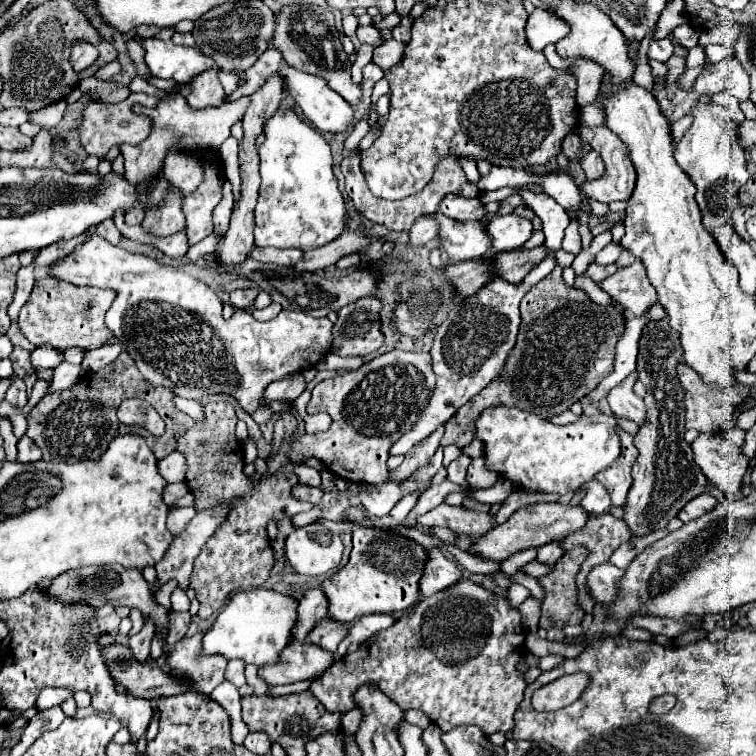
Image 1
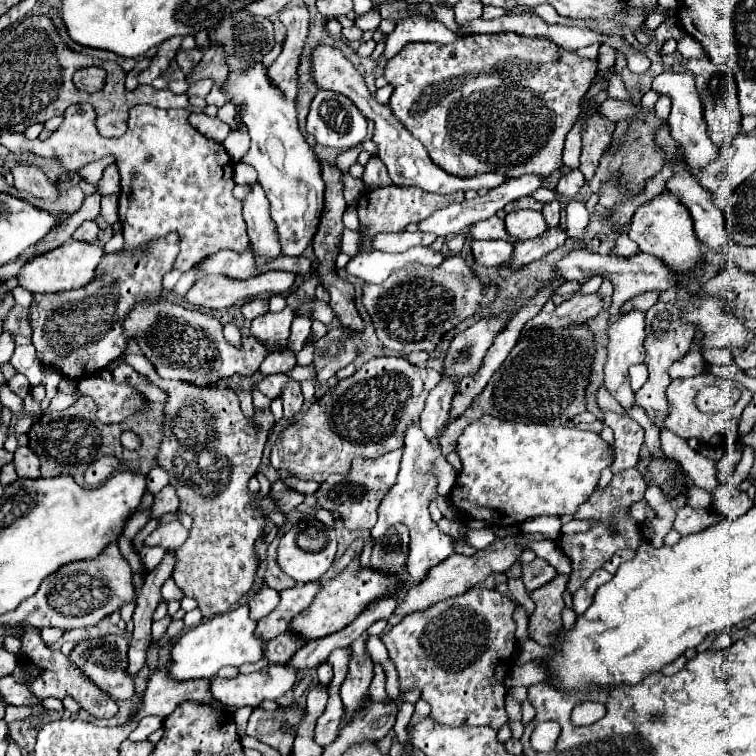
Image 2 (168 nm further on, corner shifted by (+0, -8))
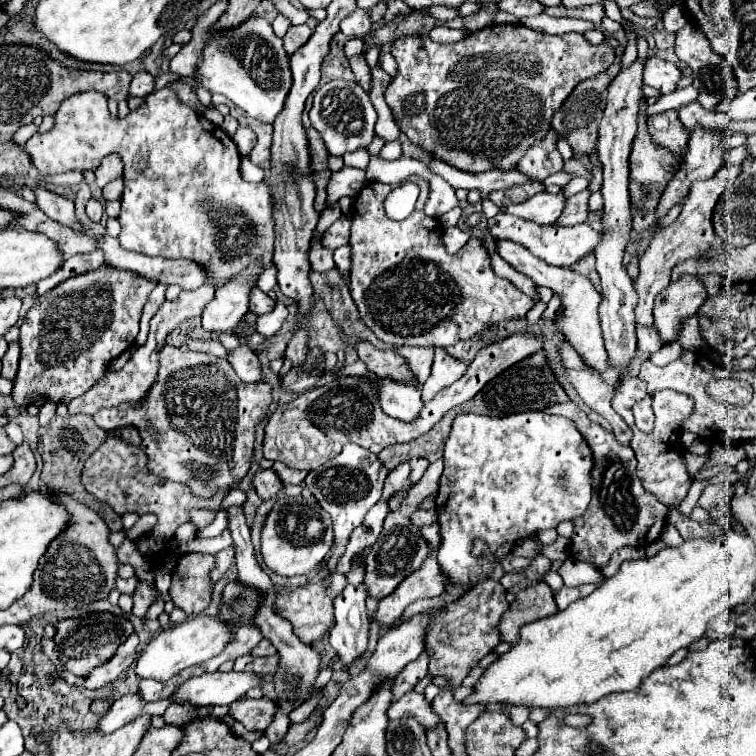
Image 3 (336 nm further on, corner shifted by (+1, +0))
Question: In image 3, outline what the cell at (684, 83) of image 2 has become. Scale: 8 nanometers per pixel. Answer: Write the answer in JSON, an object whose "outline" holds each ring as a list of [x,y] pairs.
{"outline":[[[656,55],[650,57],[644,67],[644,83],[658,89],[662,95],[676,91],[680,79],[682,79],[682,71],[678,69],[678,65],[658,59]]]}

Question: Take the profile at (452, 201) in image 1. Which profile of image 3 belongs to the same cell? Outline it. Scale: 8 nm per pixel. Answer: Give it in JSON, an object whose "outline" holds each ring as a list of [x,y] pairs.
{"outline":[[[498,213],[496,217],[488,219],[488,229],[492,233],[492,237],[496,239],[510,239],[516,243],[522,243],[524,247],[528,247],[536,257],[544,259],[550,265],[560,265],[560,267],[570,267],[572,263],[576,263],[578,259],[594,253],[594,243],[598,243],[598,231],[594,231],[592,227],[588,227],[586,223],[582,225],[574,225],[574,227],[552,227],[552,225],[534,225],[530,221],[506,215],[506,213]]]}

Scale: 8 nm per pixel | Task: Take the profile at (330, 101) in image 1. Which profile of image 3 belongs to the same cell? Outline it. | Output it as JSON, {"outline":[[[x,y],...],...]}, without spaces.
{"outline":[[[344,79],[328,81],[314,95],[314,105],[310,109],[312,127],[322,135],[330,155],[344,155],[360,147],[368,147],[374,137],[376,111],[368,99],[368,93],[358,85]]]}

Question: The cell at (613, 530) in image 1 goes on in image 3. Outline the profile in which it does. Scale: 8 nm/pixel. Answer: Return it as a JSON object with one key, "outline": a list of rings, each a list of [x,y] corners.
{"outline":[[[560,403],[546,413],[554,413],[566,417],[576,423],[578,431],[584,435],[586,443],[594,453],[594,471],[592,471],[592,501],[584,515],[572,519],[574,533],[570,539],[570,557],[590,563],[596,569],[606,567],[610,555],[620,547],[644,547],[656,541],[666,523],[666,505],[662,505],[654,495],[650,495],[638,475],[636,475],[636,459],[634,451],[626,445],[616,443],[614,449],[614,435],[604,431],[598,423],[590,421],[588,415],[578,409],[576,403]]]}

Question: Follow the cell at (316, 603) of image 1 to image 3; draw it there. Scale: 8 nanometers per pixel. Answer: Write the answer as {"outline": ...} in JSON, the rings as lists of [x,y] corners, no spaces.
{"outline":[[[262,639],[262,641],[252,649],[252,655],[254,655],[254,657],[268,657],[268,655],[276,655],[276,647],[274,647],[268,639]]]}

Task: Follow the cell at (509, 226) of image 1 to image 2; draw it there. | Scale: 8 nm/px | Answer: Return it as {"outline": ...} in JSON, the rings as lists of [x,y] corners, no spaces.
{"outline":[[[533,209],[507,213],[505,225],[507,225],[507,233],[521,239],[521,241],[537,237],[543,231],[547,231],[547,223],[545,223],[543,215],[539,211],[533,211]]]}

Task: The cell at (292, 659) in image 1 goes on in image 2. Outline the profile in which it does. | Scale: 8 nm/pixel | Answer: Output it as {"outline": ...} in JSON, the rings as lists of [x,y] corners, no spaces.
{"outline":[[[267,665],[261,671],[249,675],[239,673],[231,679],[211,677],[209,691],[215,701],[227,707],[259,707],[265,699],[277,701],[293,689],[297,683],[295,673],[297,671],[287,665]]]}

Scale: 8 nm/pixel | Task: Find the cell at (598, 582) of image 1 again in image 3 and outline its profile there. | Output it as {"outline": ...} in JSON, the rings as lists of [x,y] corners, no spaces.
{"outline":[[[590,583],[590,585],[582,585],[582,587],[578,587],[578,589],[568,589],[568,587],[564,587],[562,591],[554,593],[554,599],[556,599],[558,609],[566,609],[572,601],[590,595],[594,589],[598,589],[598,583],[594,583],[594,585],[592,585],[592,583]]]}

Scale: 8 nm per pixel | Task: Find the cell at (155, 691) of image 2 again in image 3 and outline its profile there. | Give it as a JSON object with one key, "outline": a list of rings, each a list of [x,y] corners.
{"outline":[[[140,693],[122,695],[120,699],[116,699],[110,711],[98,721],[98,729],[104,733],[112,733],[124,727],[126,723],[134,721],[138,715],[162,715],[170,703],[172,703],[170,697],[150,703],[150,701],[144,701]]]}

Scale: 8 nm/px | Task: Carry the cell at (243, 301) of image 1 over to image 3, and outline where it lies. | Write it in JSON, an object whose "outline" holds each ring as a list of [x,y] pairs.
{"outline":[[[254,287],[252,295],[250,295],[250,311],[256,315],[262,315],[262,313],[268,313],[272,309],[274,309],[274,301],[264,291]]]}

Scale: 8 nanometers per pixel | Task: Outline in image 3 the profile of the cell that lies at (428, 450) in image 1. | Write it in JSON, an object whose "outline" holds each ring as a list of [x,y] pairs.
{"outline":[[[436,349],[432,375],[422,385],[422,401],[428,403],[434,399],[434,395],[446,387],[450,387],[454,381],[458,381],[466,371],[466,365],[456,361],[454,357],[446,355],[442,349]]]}

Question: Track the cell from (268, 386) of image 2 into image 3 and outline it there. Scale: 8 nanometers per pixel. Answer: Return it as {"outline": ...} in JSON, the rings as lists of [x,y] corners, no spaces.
{"outline":[[[240,339],[240,349],[228,353],[228,361],[244,383],[258,383],[262,379],[262,363],[256,353],[246,345],[246,339]]]}

